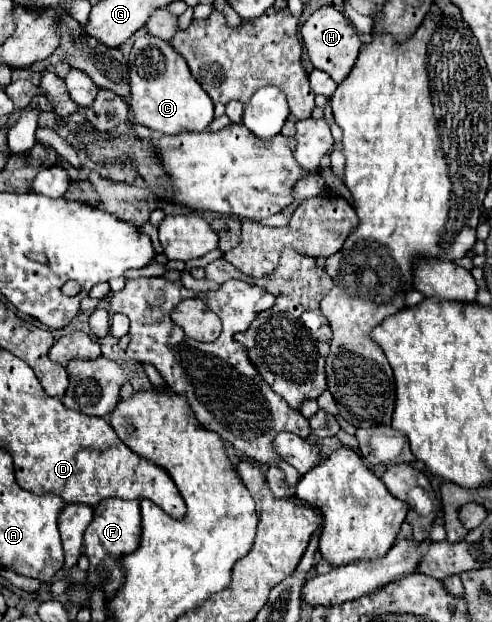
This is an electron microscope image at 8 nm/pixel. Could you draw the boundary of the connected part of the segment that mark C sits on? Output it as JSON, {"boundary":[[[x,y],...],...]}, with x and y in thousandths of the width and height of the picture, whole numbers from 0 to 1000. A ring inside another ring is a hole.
{"boundary":[[[289,56],[272,66],[264,85],[264,140],[268,156],[260,169],[272,198],[297,201],[313,211],[337,217],[362,217],[370,211],[415,211],[435,191],[431,159],[390,124],[374,92],[366,92],[333,63]]]}

